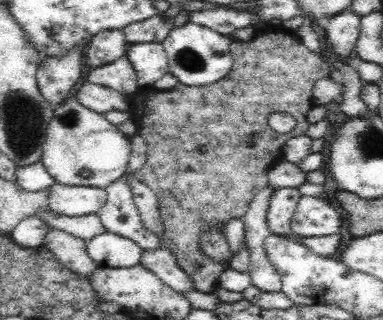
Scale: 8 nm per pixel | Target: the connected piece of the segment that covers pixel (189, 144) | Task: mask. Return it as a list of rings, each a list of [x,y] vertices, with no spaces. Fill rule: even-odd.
[[[266,25],[261,30],[257,30],[254,37],[250,41],[238,41],[233,39],[230,47],[231,54],[233,55],[233,64],[226,77],[214,81],[214,83],[206,83],[206,85],[184,85],[179,83],[174,89],[168,91],[162,91],[155,89],[154,87],[140,87],[133,94],[129,95],[131,98],[131,107],[129,113],[134,124],[137,125],[137,134],[141,135],[146,140],[147,151],[145,164],[133,173],[133,177],[136,178],[140,183],[147,185],[157,197],[158,209],[162,223],[164,223],[164,229],[166,230],[165,237],[162,240],[163,247],[169,253],[175,255],[178,260],[178,265],[182,267],[185,274],[190,277],[193,281],[196,290],[202,293],[215,292],[218,284],[218,277],[224,271],[222,264],[219,261],[214,261],[211,257],[208,257],[203,251],[201,251],[201,233],[206,230],[216,228],[218,232],[223,233],[225,225],[231,219],[240,219],[245,216],[247,209],[252,201],[256,191],[269,185],[268,183],[268,171],[281,159],[281,153],[286,141],[292,139],[292,137],[298,137],[298,135],[304,135],[307,133],[310,124],[308,122],[308,112],[312,107],[313,103],[313,87],[316,81],[324,77],[328,77],[330,72],[330,65],[328,61],[321,62],[314,52],[308,51],[306,46],[300,42],[300,39],[293,33],[288,31],[270,31]],[[272,113],[288,113],[296,119],[296,127],[285,134],[276,133],[268,124],[268,115]]]

